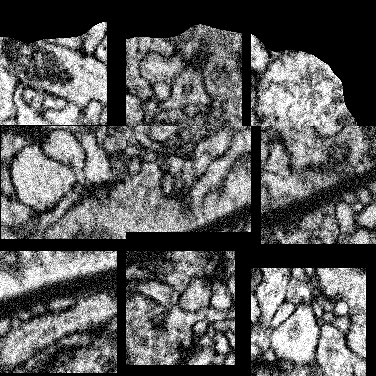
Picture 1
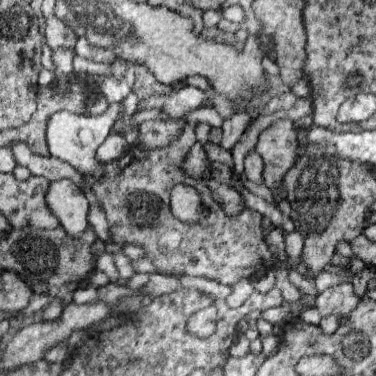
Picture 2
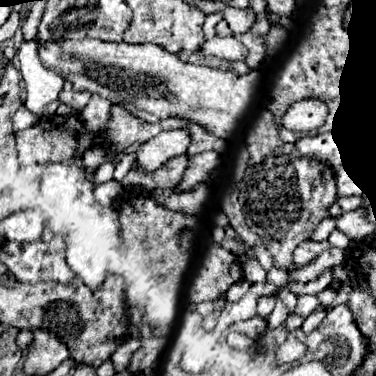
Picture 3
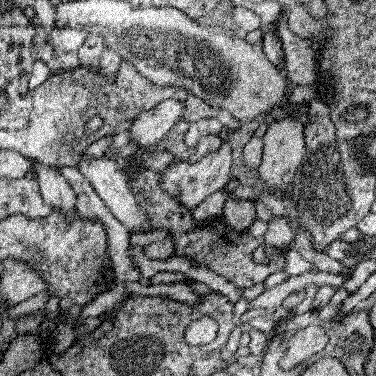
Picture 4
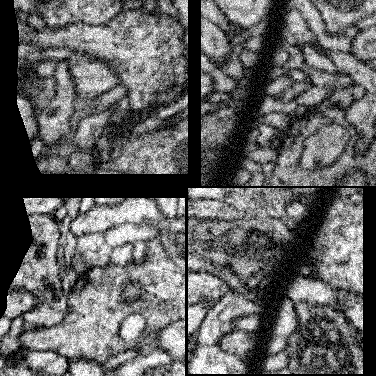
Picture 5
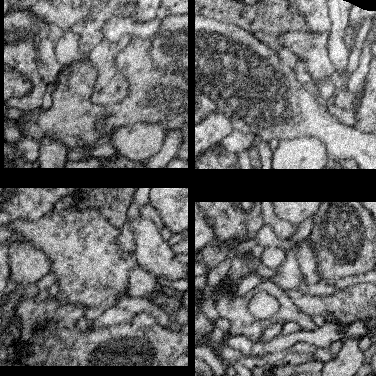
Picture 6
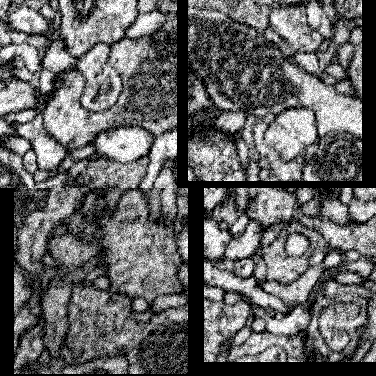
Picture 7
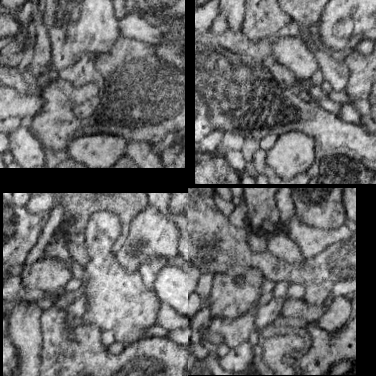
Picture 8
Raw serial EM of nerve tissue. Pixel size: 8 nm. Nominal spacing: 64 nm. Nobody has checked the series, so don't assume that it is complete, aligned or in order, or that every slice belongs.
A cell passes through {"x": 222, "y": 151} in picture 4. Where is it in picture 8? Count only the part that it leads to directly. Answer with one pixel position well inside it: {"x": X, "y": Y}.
{"x": 152, "y": 234}

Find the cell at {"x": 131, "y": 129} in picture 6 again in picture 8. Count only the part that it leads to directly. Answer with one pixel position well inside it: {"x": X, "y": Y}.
{"x": 99, "y": 152}

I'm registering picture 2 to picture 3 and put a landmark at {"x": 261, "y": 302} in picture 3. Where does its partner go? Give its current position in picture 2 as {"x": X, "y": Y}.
{"x": 290, "y": 292}

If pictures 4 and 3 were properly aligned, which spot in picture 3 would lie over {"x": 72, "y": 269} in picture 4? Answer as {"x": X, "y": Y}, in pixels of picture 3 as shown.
{"x": 99, "y": 327}

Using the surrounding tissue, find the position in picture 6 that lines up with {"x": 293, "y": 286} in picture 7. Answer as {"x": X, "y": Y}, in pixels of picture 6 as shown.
{"x": 255, "y": 350}

